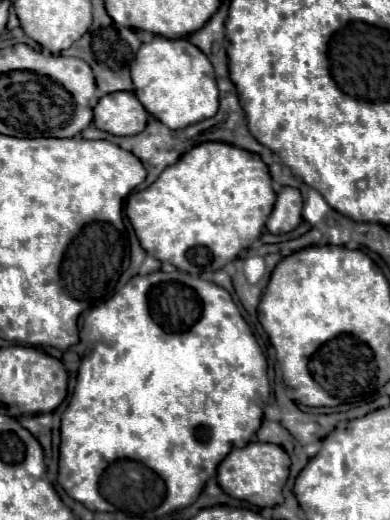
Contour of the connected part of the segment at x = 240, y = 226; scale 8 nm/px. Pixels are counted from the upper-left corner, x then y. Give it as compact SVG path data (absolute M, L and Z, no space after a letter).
M202 142L202 144L194 146L190 152L186 152L176 164L168 166L168 168L158 176L158 180L156 180L154 184L150 184L146 190L130 194L128 200L126 200L126 216L128 216L130 224L134 226L134 232L136 232L138 240L140 240L140 246L142 246L150 256L154 256L154 258L160 260L160 262L170 262L170 264L174 264L174 266L176 266L178 270L182 270L182 272L188 272L188 274L192 274L192 276L198 276L198 274L202 274L202 272L216 272L216 270L224 268L224 266L226 266L228 262L232 262L242 250L246 250L246 248L252 244L252 240L262 234L264 224L266 224L266 220L268 220L268 216L270 216L270 212L272 212L272 208L274 208L274 202L276 202L276 194L274 194L274 190L272 190L272 180L270 180L270 174L268 174L268 166L262 162L262 158L260 158L258 154L252 154L252 152L248 152L248 150L236 148L236 146L226 144L226 142Z

